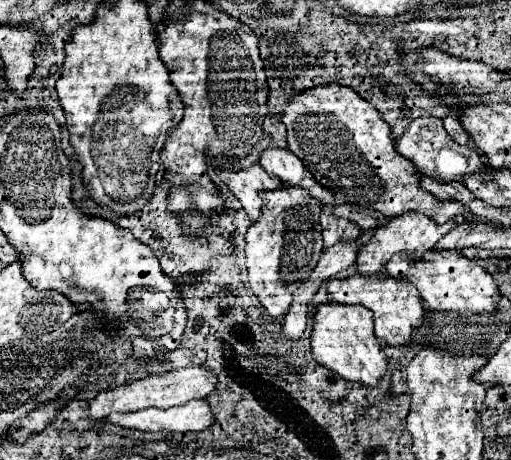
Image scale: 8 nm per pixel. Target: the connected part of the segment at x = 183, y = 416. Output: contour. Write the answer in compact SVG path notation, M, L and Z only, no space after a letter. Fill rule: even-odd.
M206 398L192 400L178 408L144 408L140 412L112 412L104 418L110 424L120 424L142 432L200 432L214 424L214 414Z

